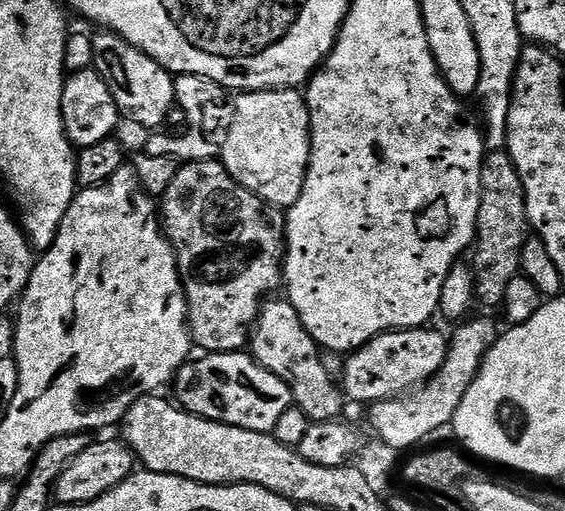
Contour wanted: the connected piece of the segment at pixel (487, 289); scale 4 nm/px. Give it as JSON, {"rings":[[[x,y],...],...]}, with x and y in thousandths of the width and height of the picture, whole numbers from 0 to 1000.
{"rings":[[[899,294],[864,297],[851,325],[851,427],[848,431],[848,483],[851,476],[851,530],[848,523],[848,593],[858,601],[885,603],[894,589],[897,558],[917,544],[922,526],[922,489],[938,458],[929,372],[919,339],[908,329]]]}

